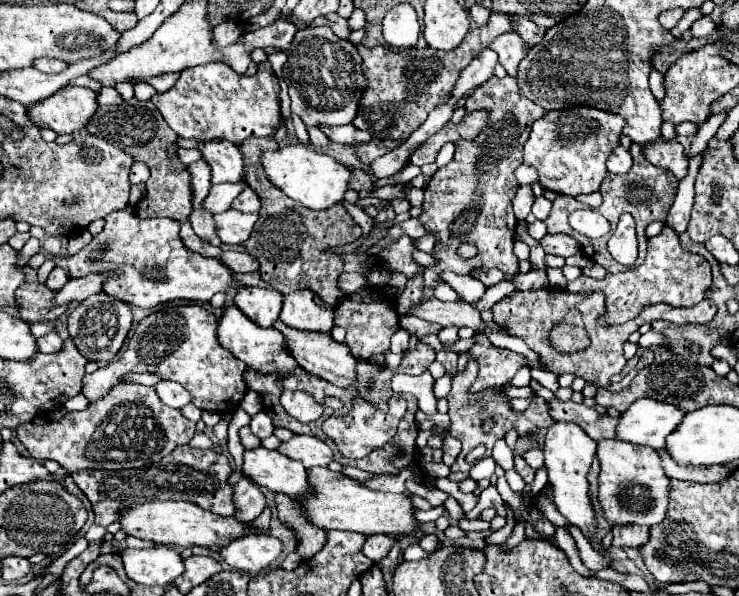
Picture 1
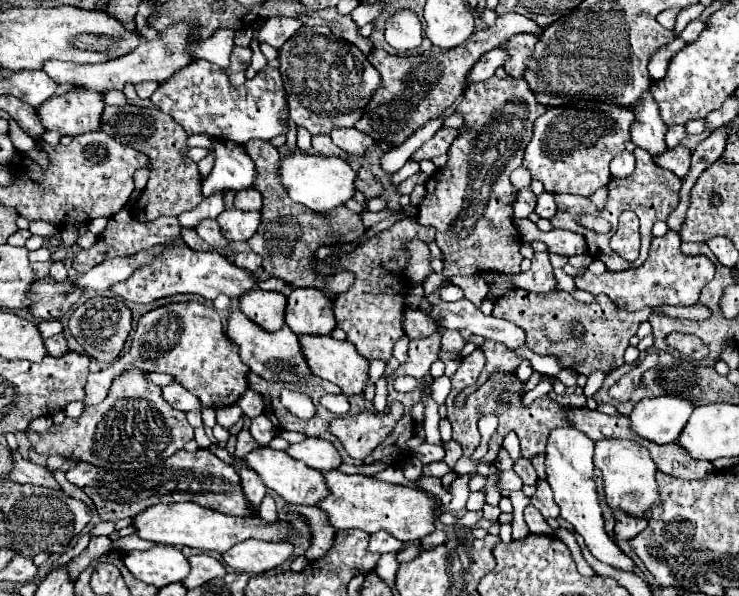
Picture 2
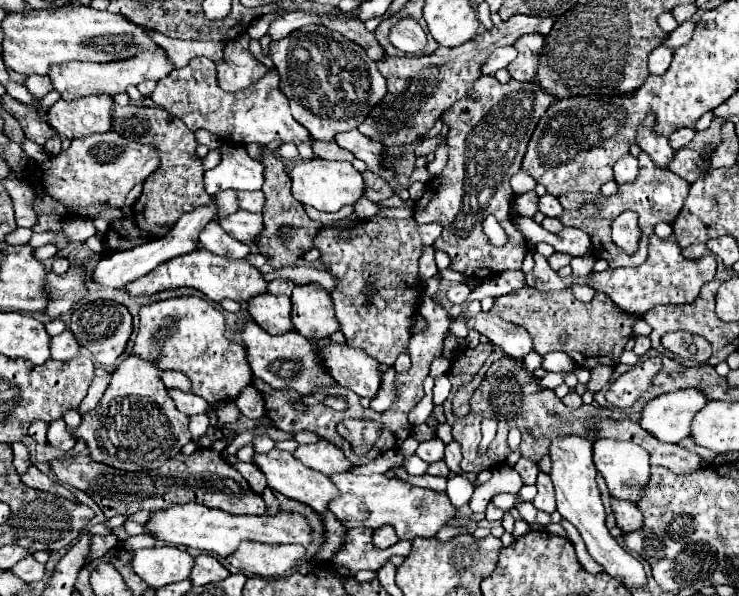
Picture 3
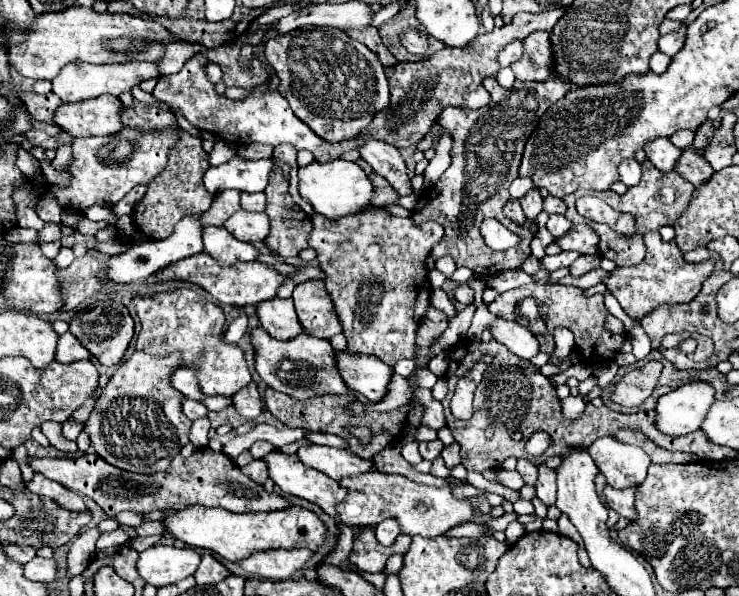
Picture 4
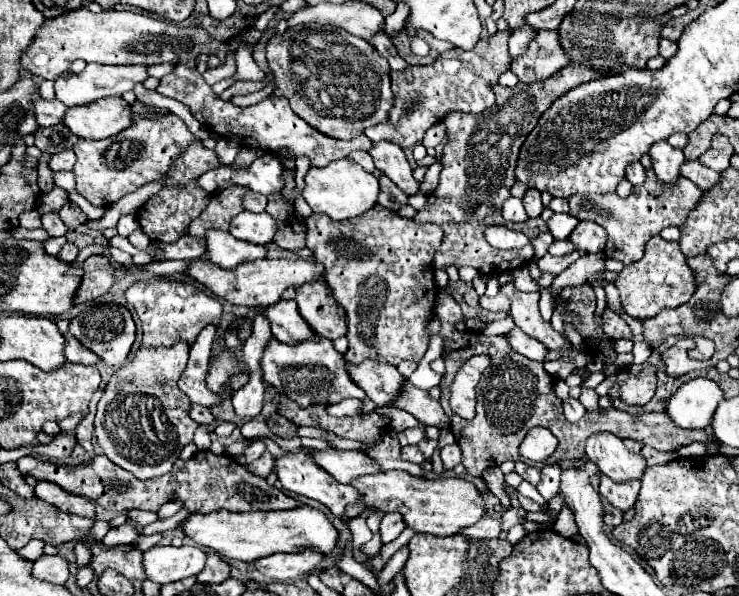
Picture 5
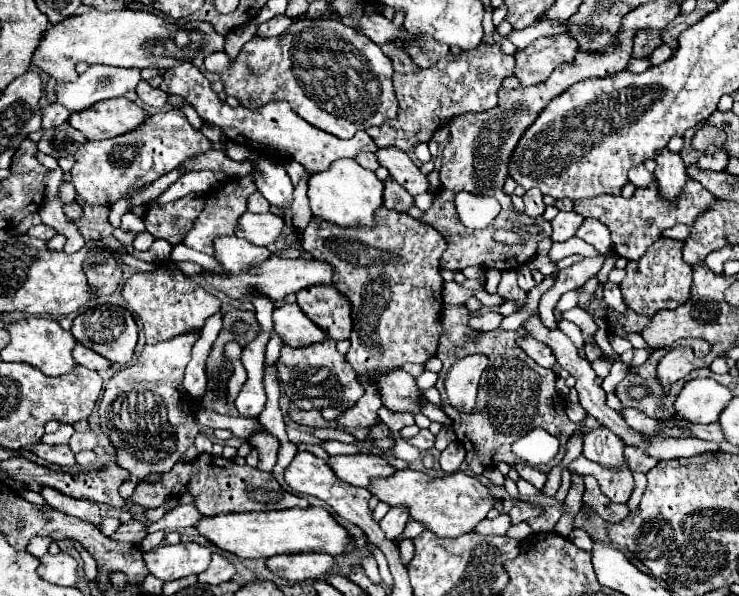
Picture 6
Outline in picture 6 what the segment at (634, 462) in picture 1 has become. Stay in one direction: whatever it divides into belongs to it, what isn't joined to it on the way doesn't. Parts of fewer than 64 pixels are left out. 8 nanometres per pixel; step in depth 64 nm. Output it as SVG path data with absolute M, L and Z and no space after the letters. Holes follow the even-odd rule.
M604 426L584 436L584 456L604 468L620 468L628 464L624 456L624 442Z

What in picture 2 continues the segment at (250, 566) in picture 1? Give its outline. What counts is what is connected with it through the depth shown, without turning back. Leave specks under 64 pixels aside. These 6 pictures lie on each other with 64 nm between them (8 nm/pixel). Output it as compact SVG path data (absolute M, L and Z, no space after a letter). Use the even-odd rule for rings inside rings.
M252 538L238 542L236 546L222 554L224 564L250 576L258 576L272 568L278 568L284 562L292 560L292 556L294 554L290 542L266 542Z

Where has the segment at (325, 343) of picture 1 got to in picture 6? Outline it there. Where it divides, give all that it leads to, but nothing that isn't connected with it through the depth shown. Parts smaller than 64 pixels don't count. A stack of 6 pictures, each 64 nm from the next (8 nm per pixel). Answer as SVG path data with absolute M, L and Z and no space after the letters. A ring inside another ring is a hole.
M392 370L386 374L378 374L376 388L386 408L398 412L420 412L422 392L416 386L414 376L408 376L404 370Z

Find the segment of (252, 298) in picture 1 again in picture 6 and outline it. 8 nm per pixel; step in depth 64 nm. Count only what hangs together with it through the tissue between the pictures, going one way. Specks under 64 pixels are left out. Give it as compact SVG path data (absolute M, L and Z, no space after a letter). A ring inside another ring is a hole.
M298 304L276 306L272 318L274 318L274 332L284 340L284 344L292 348L300 344L314 344L316 340L328 338L324 336L324 332L320 332L320 328L316 328L316 324L308 320L308 316L304 316L304 312L300 312Z

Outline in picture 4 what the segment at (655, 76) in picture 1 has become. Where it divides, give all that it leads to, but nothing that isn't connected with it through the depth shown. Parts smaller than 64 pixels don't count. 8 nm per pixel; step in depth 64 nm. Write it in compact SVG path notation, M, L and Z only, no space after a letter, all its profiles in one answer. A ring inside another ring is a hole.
M661 51L655 52L649 61L649 68L656 74L662 74L670 64L670 56L662 53Z

